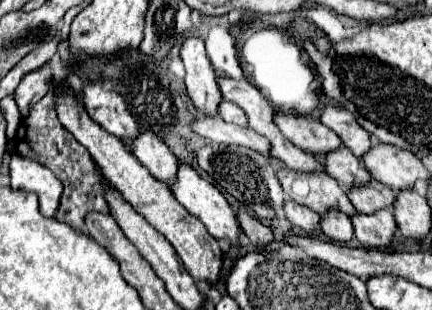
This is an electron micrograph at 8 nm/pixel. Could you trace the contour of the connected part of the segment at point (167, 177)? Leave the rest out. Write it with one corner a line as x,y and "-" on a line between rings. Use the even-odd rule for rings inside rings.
141,130
139,142
135,142
133,154
135,154
135,158
149,170
149,174
151,174
153,178
157,178
159,182
167,184
169,188
175,184
179,162
177,162
177,158
169,152
167,144
161,142
153,132

